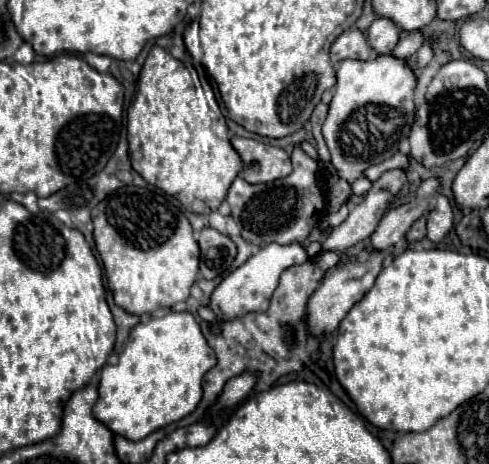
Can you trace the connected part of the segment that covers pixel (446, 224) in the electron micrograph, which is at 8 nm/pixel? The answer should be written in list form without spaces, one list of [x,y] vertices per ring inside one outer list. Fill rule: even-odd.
[[[440,194],[434,202],[434,208],[428,214],[428,238],[432,242],[442,240],[450,232],[452,224],[454,224],[454,212],[450,200],[444,194]]]

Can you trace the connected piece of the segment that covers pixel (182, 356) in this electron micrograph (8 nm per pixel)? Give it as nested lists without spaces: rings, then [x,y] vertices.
[[[170,312],[162,318],[152,318],[146,324],[140,322],[130,330],[130,338],[120,354],[120,362],[116,366],[104,366],[100,372],[100,396],[92,408],[94,418],[114,434],[120,434],[128,440],[142,440],[154,430],[178,422],[194,412],[202,398],[202,378],[212,366],[216,366],[216,356],[206,344],[206,338],[202,336],[200,326],[190,312]]]

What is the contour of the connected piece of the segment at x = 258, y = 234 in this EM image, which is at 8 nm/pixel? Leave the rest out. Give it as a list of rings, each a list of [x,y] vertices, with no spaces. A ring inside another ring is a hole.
[[[296,146],[292,152],[292,174],[268,184],[248,184],[244,178],[236,178],[228,190],[226,202],[232,208],[232,218],[242,224],[242,238],[266,246],[270,242],[290,244],[304,242],[318,220],[326,214],[324,188],[318,182],[318,164]]]

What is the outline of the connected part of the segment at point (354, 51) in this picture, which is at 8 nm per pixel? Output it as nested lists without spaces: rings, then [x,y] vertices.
[[[356,28],[342,32],[342,34],[334,40],[334,44],[332,44],[332,48],[330,48],[330,62],[332,62],[334,66],[338,66],[338,64],[340,64],[342,60],[346,60],[346,58],[372,60],[374,56],[376,56],[376,52],[368,46],[366,36],[364,36],[360,30],[356,30]]]

